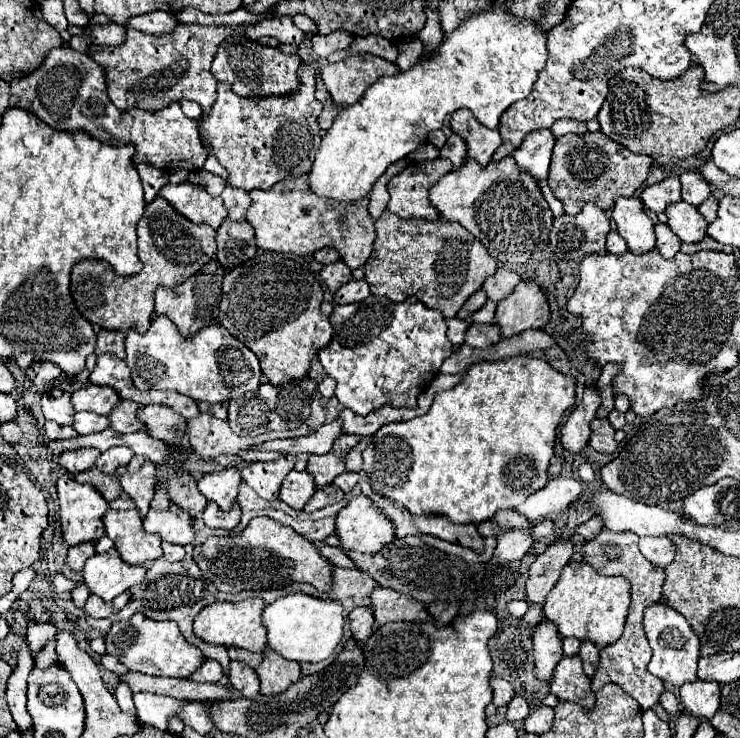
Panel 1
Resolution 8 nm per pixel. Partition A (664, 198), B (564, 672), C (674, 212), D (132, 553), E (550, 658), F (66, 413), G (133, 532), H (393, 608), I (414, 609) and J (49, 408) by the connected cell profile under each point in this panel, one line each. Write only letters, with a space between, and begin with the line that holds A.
A
B
C
D G
E
F J
H I

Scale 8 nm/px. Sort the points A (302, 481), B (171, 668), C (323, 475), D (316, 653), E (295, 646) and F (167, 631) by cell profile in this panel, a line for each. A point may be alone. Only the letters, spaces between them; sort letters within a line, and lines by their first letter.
A
B F
C
D E

